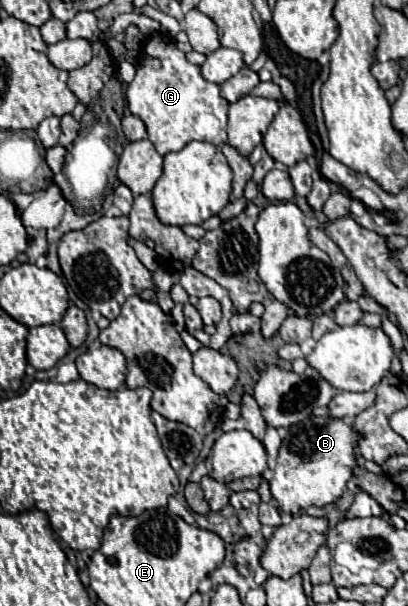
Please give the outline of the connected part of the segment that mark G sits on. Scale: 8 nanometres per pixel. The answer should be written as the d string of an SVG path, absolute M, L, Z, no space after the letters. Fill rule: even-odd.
M154 35L140 49L136 63L136 77L126 89L126 103L132 115L140 117L146 125L148 139L156 147L160 155L180 151L190 141L206 141L212 145L220 145L226 141L226 111L228 101L220 97L220 89L216 83L208 83L200 75L200 67L186 61L184 53L174 45L174 41L166 35Z

